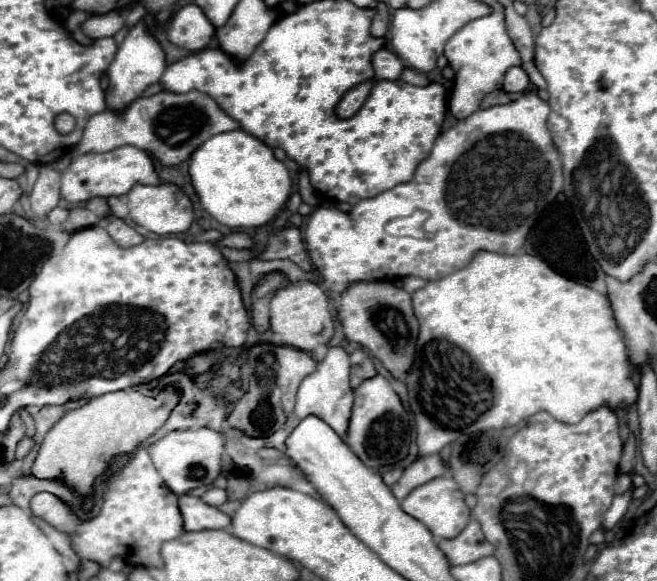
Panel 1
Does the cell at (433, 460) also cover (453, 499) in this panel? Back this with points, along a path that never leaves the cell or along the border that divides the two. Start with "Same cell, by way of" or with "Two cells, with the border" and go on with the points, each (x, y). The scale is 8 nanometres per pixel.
Two cells, with the border (400, 502), (419, 485), (449, 473)

